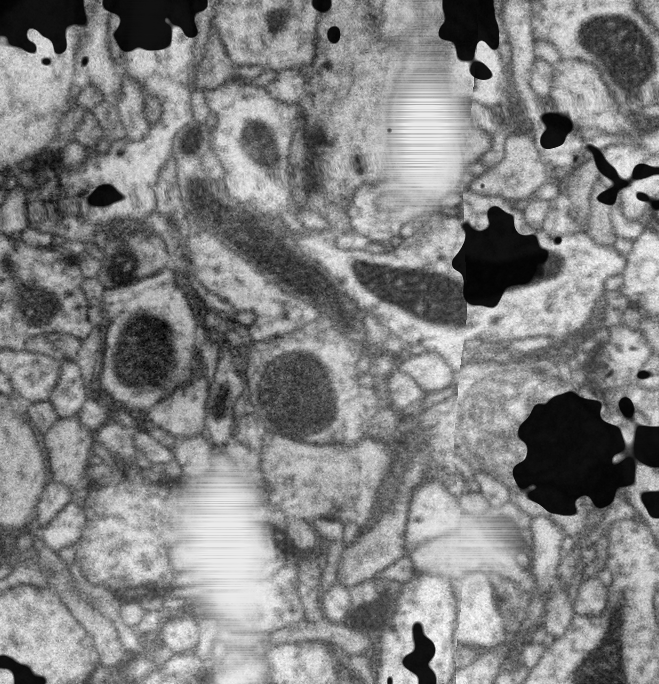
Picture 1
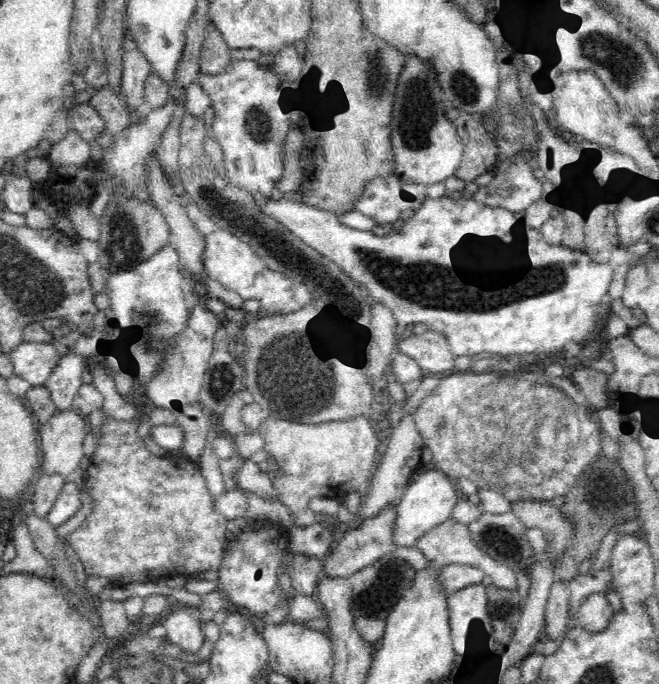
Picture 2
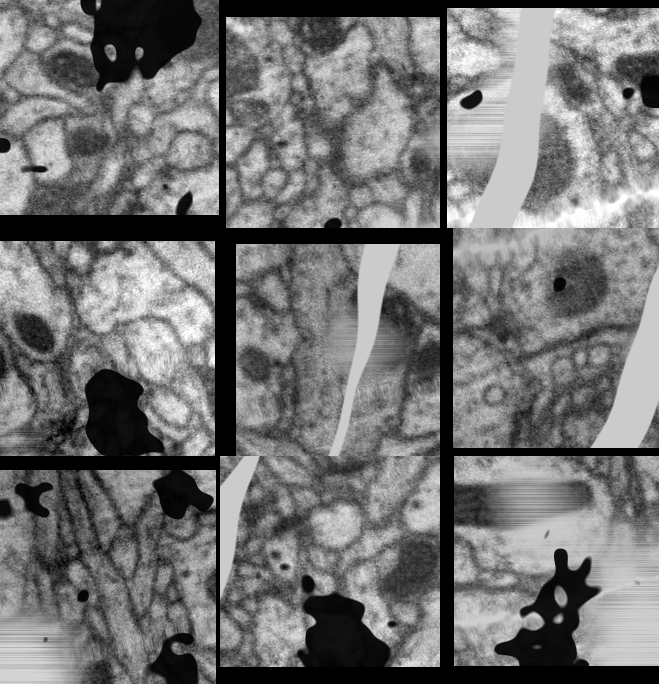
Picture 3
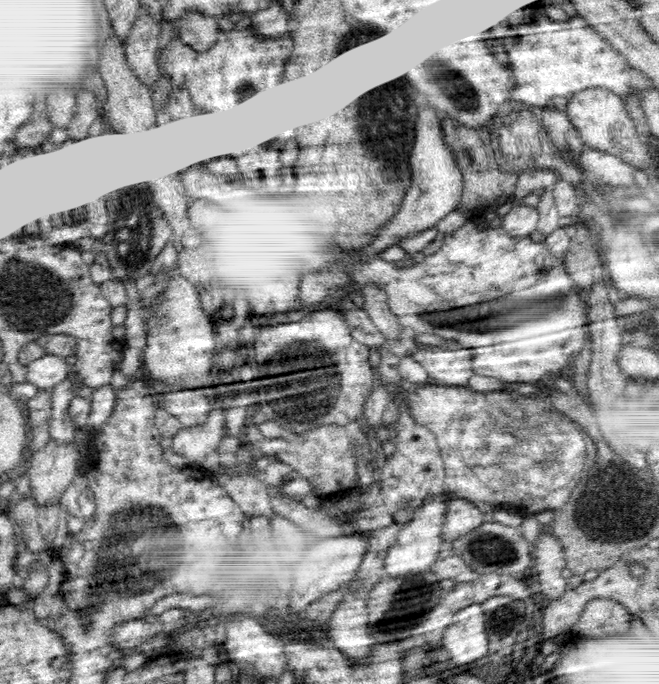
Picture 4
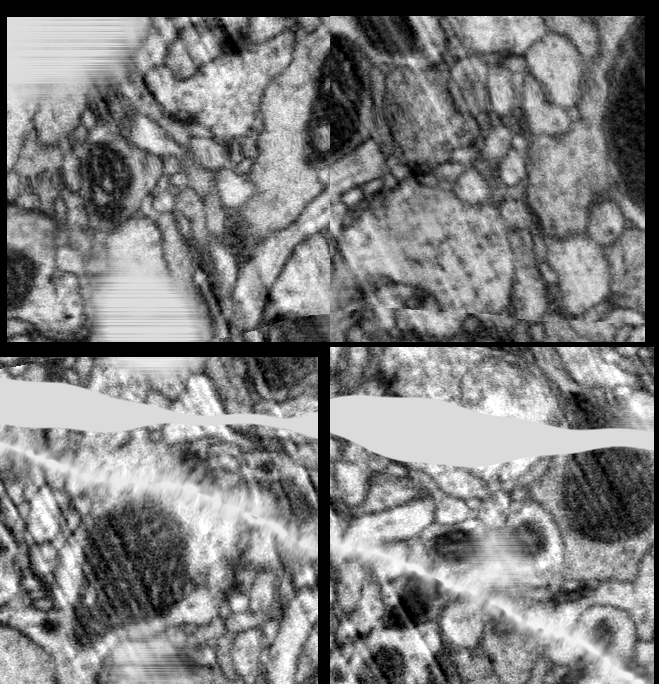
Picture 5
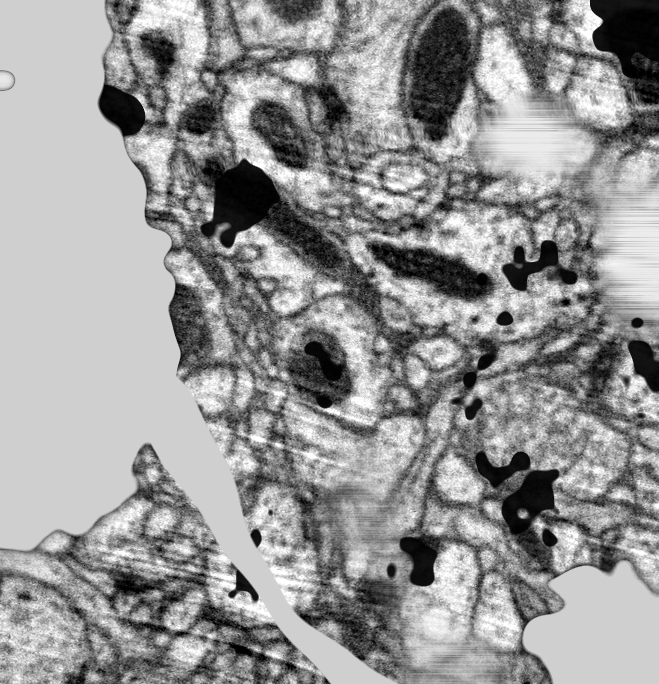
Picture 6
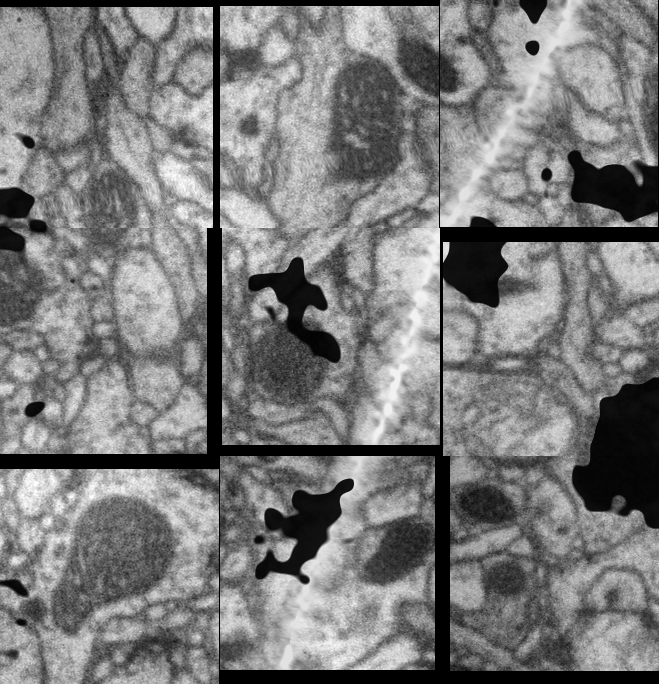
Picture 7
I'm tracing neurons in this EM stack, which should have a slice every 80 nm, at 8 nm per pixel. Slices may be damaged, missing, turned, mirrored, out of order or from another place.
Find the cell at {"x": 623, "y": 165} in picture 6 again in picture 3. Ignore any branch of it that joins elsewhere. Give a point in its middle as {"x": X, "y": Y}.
{"x": 172, "y": 408}

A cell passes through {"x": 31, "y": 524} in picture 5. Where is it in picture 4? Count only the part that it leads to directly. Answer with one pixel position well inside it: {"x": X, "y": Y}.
{"x": 49, "y": 473}

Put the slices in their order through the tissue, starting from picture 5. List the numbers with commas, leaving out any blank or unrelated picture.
5, 7, 4, 3, 2, 1, 6

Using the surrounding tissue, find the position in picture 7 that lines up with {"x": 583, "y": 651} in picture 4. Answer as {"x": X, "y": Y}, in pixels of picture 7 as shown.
{"x": 595, "y": 623}

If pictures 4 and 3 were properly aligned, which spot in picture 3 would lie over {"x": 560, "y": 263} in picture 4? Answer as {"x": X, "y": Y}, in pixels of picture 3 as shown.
{"x": 573, "y": 461}

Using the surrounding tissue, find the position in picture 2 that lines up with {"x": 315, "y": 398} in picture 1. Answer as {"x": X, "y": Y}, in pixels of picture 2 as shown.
{"x": 315, "y": 384}

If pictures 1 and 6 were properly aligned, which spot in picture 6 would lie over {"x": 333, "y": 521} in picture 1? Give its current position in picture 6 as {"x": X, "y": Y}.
{"x": 350, "y": 492}

